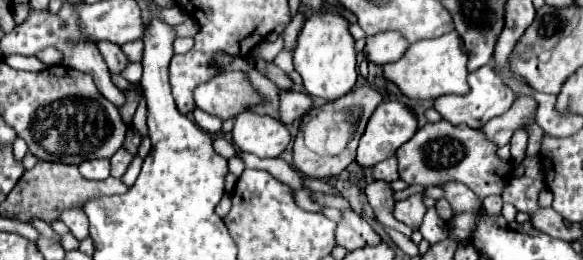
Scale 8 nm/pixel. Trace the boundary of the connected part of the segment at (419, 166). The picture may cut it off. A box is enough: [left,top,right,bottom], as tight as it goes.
[398,121,512,199]

